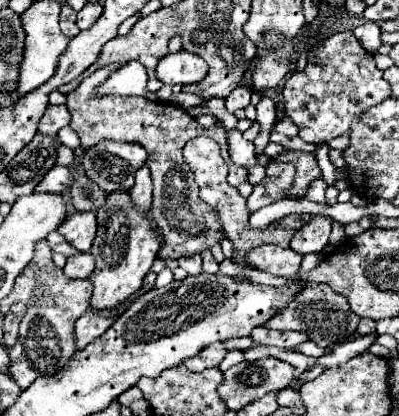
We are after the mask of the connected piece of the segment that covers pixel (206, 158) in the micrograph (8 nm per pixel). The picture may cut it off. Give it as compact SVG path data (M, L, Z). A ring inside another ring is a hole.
M199 136L199 138L193 138L185 144L183 148L183 154L185 154L185 162L189 164L189 168L193 170L193 176L195 176L195 182L199 186L199 196L203 198L203 202L207 202L209 206L213 206L213 210L217 210L219 214L219 220L223 222L223 230L227 234L227 238L233 242L235 250L237 250L237 256L233 258L233 262L241 264L243 268L249 268L245 266L243 262L243 256L259 246L259 244L277 244L277 246L283 246L287 248L289 246L289 240L293 236L293 230L283 230L283 228L275 228L273 224L267 226L265 230L245 230L247 222L249 222L249 212L247 212L247 206L245 206L245 198L237 192L237 188L229 186L227 184L227 170L225 170L225 162L219 154L219 144L207 136ZM197 146L203 146L201 152L197 154Z

